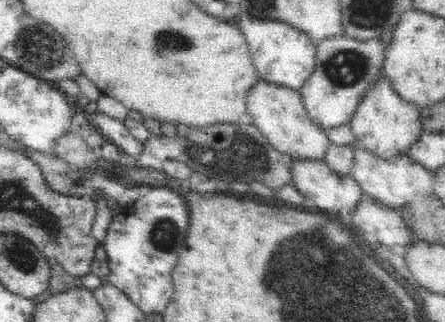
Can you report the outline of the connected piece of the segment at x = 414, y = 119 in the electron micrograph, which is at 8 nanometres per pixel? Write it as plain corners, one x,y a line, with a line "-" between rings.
384,72
372,83
372,87
366,92
365,100
359,104
349,123
354,134
354,147
365,149
371,155
385,160
405,155
423,132
419,110
403,103
397,92
389,85

